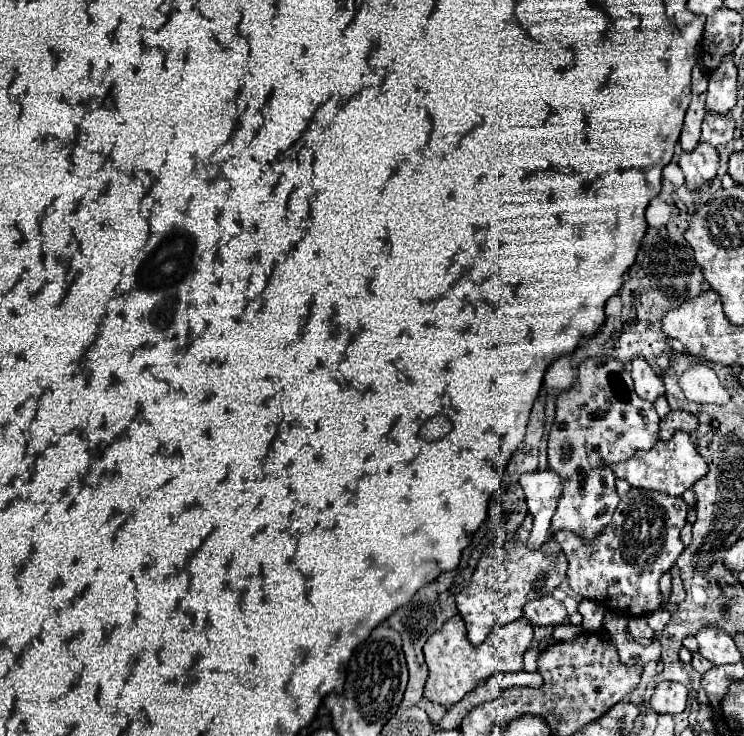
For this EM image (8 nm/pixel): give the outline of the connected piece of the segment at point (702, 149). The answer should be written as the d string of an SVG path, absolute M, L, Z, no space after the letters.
M698 142L698 146L690 152L680 154L680 168L686 176L686 186L690 190L700 188L702 182L712 182L718 172L718 152L712 144Z

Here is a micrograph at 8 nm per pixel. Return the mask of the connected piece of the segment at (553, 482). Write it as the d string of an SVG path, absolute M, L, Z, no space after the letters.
M536 470L520 476L520 486L524 488L528 512L534 516L534 528L528 538L528 548L540 548L548 540L548 530L556 506L562 496L562 480L554 470Z

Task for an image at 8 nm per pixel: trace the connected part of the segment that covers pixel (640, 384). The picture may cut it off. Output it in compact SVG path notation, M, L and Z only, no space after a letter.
M634 356L630 362L630 372L634 380L634 388L638 396L654 402L660 394L664 394L664 384L658 374L650 368L650 364L642 356Z

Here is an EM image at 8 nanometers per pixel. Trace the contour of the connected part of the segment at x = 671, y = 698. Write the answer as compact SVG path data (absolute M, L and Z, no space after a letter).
M660 682L654 688L650 706L660 714L680 714L686 708L688 690L680 682Z

